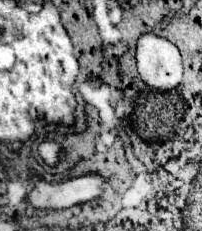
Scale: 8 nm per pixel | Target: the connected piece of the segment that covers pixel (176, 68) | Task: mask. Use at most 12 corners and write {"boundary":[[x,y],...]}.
{"boundary":[[157,35],[137,41],[141,79],[157,91],[181,83],[179,49]]}

